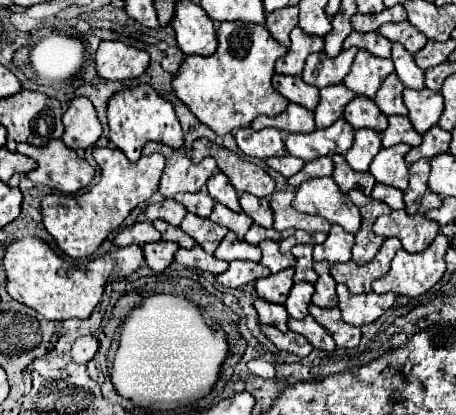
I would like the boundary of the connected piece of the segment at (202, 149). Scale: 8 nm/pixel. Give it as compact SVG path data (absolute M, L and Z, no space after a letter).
M199 139L193 143L193 161L199 163L205 157L213 157L221 173L225 173L237 193L251 193L257 197L269 197L275 191L275 181L257 165L241 159L237 153L211 143L209 139Z

